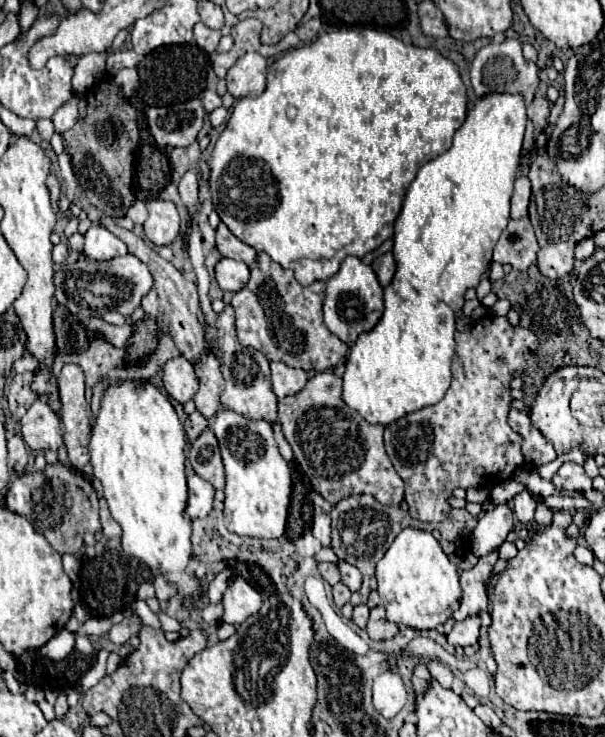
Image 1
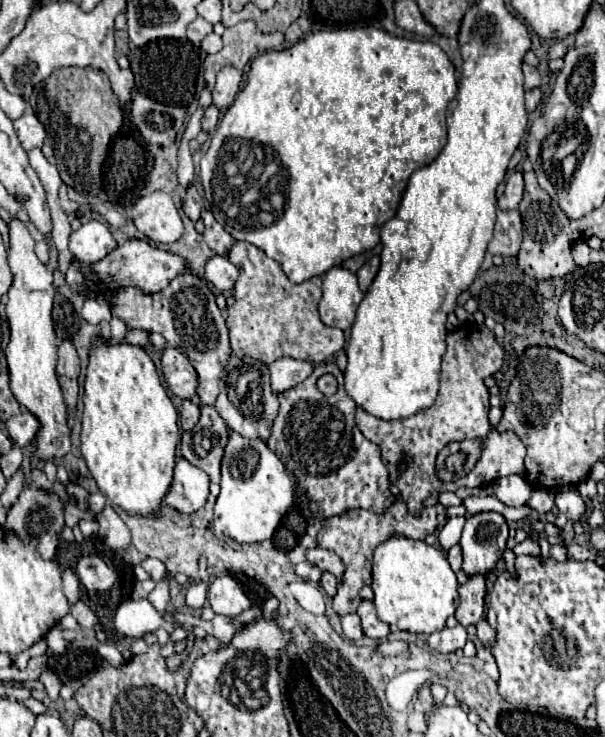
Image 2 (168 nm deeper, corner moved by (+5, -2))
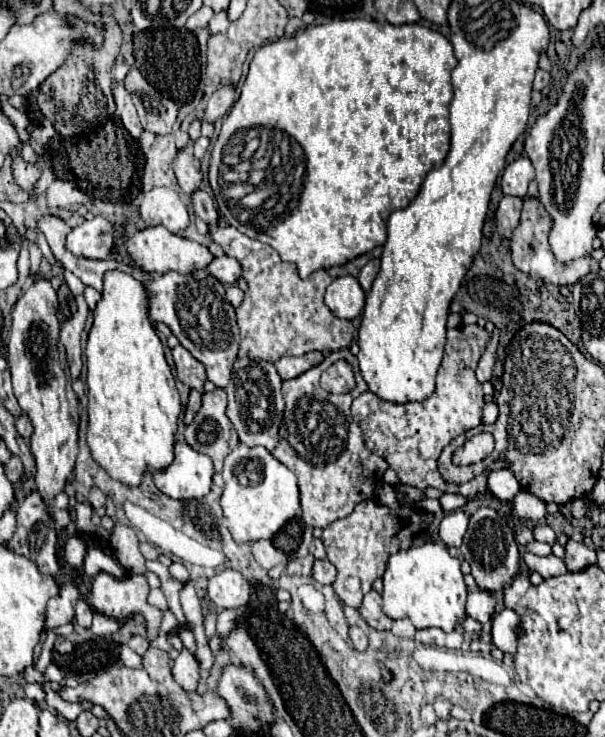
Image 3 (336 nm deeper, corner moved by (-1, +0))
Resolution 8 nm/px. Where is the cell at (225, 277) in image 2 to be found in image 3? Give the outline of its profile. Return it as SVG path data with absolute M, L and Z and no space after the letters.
M216 257L210 265L208 265L210 275L214 275L218 281L222 281L224 285L234 285L240 277L240 263L232 257Z

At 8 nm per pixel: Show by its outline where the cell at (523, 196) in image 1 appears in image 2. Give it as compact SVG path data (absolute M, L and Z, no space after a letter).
M514 171L508 175L508 181L506 181L506 191L504 195L498 199L498 207L502 211L512 211L512 209L518 209L520 205L520 199L522 199L522 193L524 193L524 181L522 181L522 173L520 171Z

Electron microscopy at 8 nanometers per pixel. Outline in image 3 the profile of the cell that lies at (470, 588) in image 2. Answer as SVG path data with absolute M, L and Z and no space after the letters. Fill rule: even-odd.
M476 593L476 595L468 595L468 605L466 611L470 617L478 619L478 621L486 621L486 617L490 617L492 605L496 605L494 597L490 593ZM486 615L486 617L484 617Z

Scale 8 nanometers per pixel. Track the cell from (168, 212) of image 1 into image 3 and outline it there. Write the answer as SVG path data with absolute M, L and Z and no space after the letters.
M154 187L142 195L140 215L148 227L164 225L172 233L188 227L188 211L178 193L168 187Z

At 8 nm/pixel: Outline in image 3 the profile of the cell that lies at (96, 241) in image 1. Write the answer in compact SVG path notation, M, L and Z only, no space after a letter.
M94 217L74 227L66 237L66 249L76 257L106 259L112 249L112 225L104 217Z

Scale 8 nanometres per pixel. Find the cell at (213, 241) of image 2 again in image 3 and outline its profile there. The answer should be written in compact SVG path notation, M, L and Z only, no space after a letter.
M206 187L196 189L196 191L192 193L192 207L194 207L194 213L196 213L202 221L206 221L206 223L212 223L212 221L224 223L224 219L222 219L222 217L218 215L218 211L216 211L214 199L212 199L212 195L206 191Z

